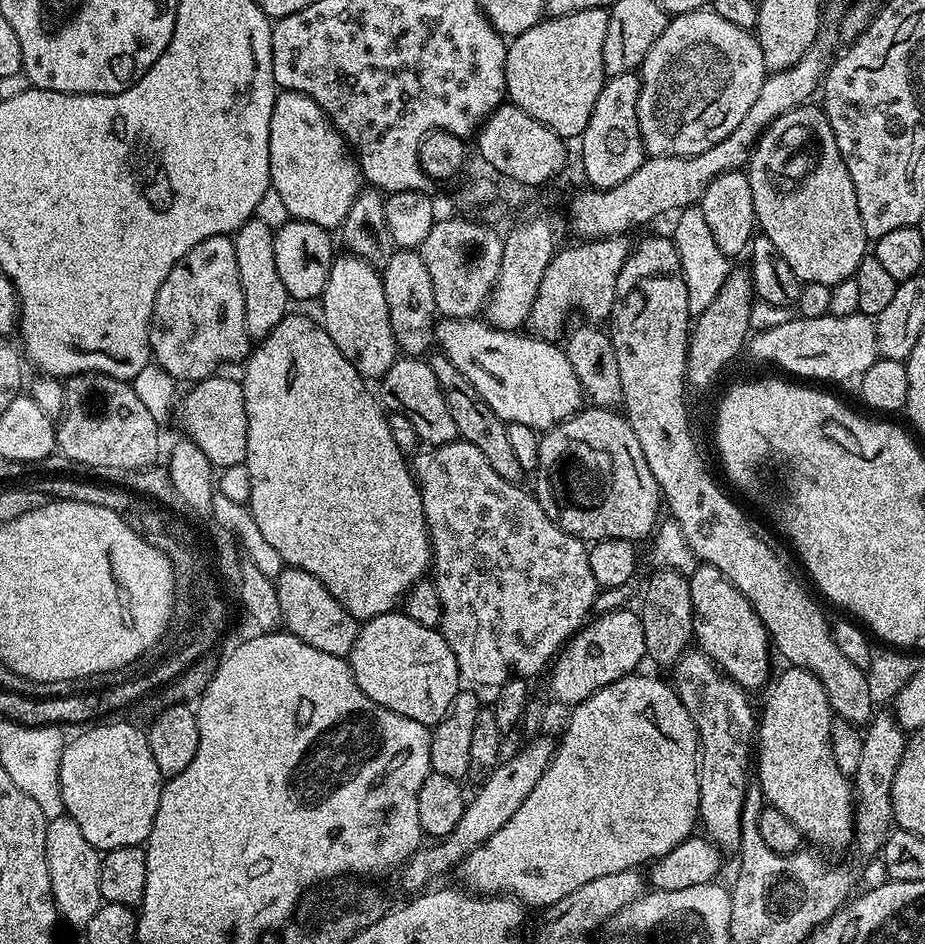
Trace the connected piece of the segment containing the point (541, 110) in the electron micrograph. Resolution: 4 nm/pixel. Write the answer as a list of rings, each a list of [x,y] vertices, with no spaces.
[[[595,8],[575,12],[569,16],[541,19],[533,28],[515,37],[508,44],[504,67],[508,87],[507,99],[521,108],[530,118],[542,122],[551,132],[556,132],[560,137],[583,137],[586,126],[590,122],[590,114],[594,110],[594,102],[598,102],[598,94],[606,79],[602,62],[602,42],[606,38],[607,25],[607,11]]]

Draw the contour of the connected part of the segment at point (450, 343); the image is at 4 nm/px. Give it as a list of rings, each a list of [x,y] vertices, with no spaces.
[[[444,318],[434,328],[435,343],[450,358],[450,362],[458,366],[458,370],[472,383],[474,390],[478,390],[478,394],[487,402],[490,410],[498,414],[500,420],[508,424],[525,424],[537,430],[554,428],[560,421],[568,420],[581,411],[582,393],[578,374],[574,374],[574,366],[570,366],[567,351],[559,343],[541,340],[531,334],[520,335],[524,334],[497,332],[478,318]]]

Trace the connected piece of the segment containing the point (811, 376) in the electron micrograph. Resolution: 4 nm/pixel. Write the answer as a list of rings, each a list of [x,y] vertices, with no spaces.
[[[800,316],[790,322],[782,322],[782,326],[774,326],[757,331],[750,340],[750,352],[760,360],[769,360],[780,368],[785,368],[788,373],[796,378],[803,378],[808,382],[820,382],[816,380],[848,380],[858,378],[878,358],[876,350],[876,325],[871,316],[819,316],[818,318],[806,318]]]

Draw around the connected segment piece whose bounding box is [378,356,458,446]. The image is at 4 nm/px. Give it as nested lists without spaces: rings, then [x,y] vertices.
[[[404,356],[395,360],[390,370],[386,370],[384,379],[379,381],[378,399],[389,413],[397,412],[410,418],[414,430],[425,445],[450,444],[457,439],[454,418],[450,418],[446,398],[442,394],[438,378],[434,378],[434,370],[429,366],[427,359]]]

